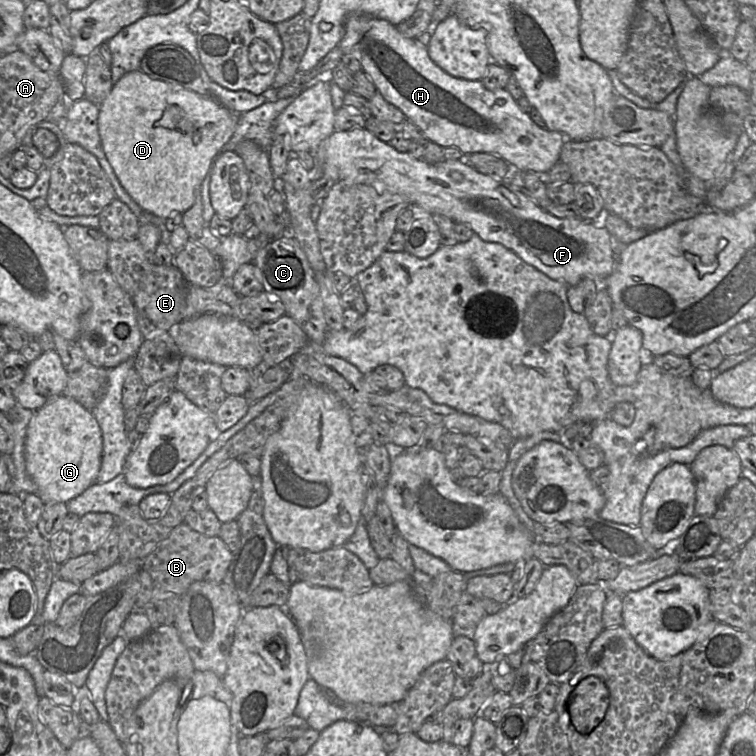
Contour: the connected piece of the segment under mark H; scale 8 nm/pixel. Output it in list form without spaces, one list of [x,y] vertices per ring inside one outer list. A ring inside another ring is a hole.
[[[351,14],[344,22],[344,34],[338,46],[344,55],[360,60],[362,70],[370,77],[377,91],[419,127],[429,141],[443,148],[457,147],[464,156],[476,152],[490,153],[502,158],[512,169],[538,174],[548,172],[560,161],[561,149],[567,140],[561,132],[536,125],[506,89],[489,90],[481,80],[465,80],[449,75],[431,60],[426,46],[415,38],[403,36],[388,21]]]

